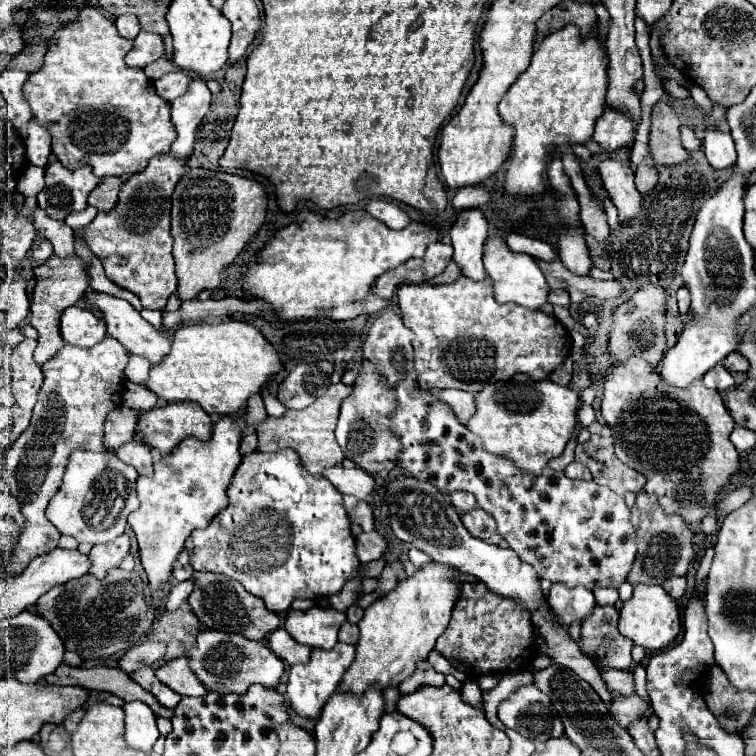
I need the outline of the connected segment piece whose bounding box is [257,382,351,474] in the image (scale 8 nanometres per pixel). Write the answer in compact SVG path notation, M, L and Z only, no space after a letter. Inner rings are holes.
M343 382L331 384L327 388L327 392L319 400L315 400L309 408L287 410L285 416L281 416L281 418L269 416L257 428L257 436L259 436L259 448L257 450L275 452L275 450L283 450L283 448L293 448L301 456L303 466L311 474L321 474L323 470L341 464L345 460L345 454L337 448L335 424L337 424L337 416L339 416L339 406L349 394L351 394L351 386L345 386ZM337 450L339 450L339 460L337 460Z

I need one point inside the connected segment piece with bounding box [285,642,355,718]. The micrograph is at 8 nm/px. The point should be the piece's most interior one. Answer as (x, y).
(310, 685)

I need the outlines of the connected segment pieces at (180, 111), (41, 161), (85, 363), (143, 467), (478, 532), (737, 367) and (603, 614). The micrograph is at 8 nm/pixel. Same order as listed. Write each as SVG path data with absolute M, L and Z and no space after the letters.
M195 74L187 92L171 102L173 104L171 116L177 128L177 140L171 146L171 154L175 158L187 160L191 156L195 130L203 120L203 116L209 112L209 102L211 102L211 92L207 88L207 80Z
M37 120L29 122L25 148L27 148L27 158L33 166L39 166L39 168L47 166L49 154L51 154L51 136L47 128L41 126Z
M107 336L93 348L65 344L65 348L61 348L55 358L43 364L45 382L39 390L39 400L35 404L31 424L9 448L3 470L9 492L23 504L23 516L27 520L17 546L9 556L3 556L9 572L21 574L35 556L57 548L61 534L45 518L45 508L59 490L69 454L73 450L105 450L103 422L111 410L121 406L123 370L127 362L129 356L125 356L125 348L115 338Z
M133 438L133 440L125 442L123 446L119 446L113 452L115 452L115 456L119 460L123 460L125 464L131 464L139 474L147 474L149 476L153 472L151 448L147 448L147 444L143 444L141 438Z
M475 508L463 516L463 526L477 538L489 540L493 534L497 534L497 524L491 514L483 512L481 508Z
M731 352L731 356L727 356L727 360L723 360L723 366L729 372L747 372L749 362L739 352Z
M597 604L591 616L587 616L587 620L583 622L579 648L583 650L583 654L595 658L597 662L607 662L617 670L629 670L633 664L633 642L619 634L617 622L619 612L615 610L615 606Z

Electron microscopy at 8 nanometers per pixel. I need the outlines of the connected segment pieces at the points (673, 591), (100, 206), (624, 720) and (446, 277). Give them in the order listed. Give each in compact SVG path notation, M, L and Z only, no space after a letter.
M673 576L673 578L669 578L669 580L663 584L665 592L667 592L673 600L679 600L679 598L685 594L685 586L687 586L687 582L685 582L683 576Z
M115 176L103 178L99 182L99 188L95 188L95 192L91 192L89 204L95 206L97 210L109 212L117 204L117 196L119 196L121 186L123 186L123 180L121 178L115 178Z
M635 694L629 698L615 698L609 706L609 712L611 716L615 716L615 722L627 730L631 722L643 716L645 708L647 708L647 702Z
M451 260L451 262L449 262L449 266L445 268L445 272L443 272L441 276L433 278L433 282L435 282L435 284L447 284L447 282L455 282L459 276L461 276L461 272L459 272L457 264Z

